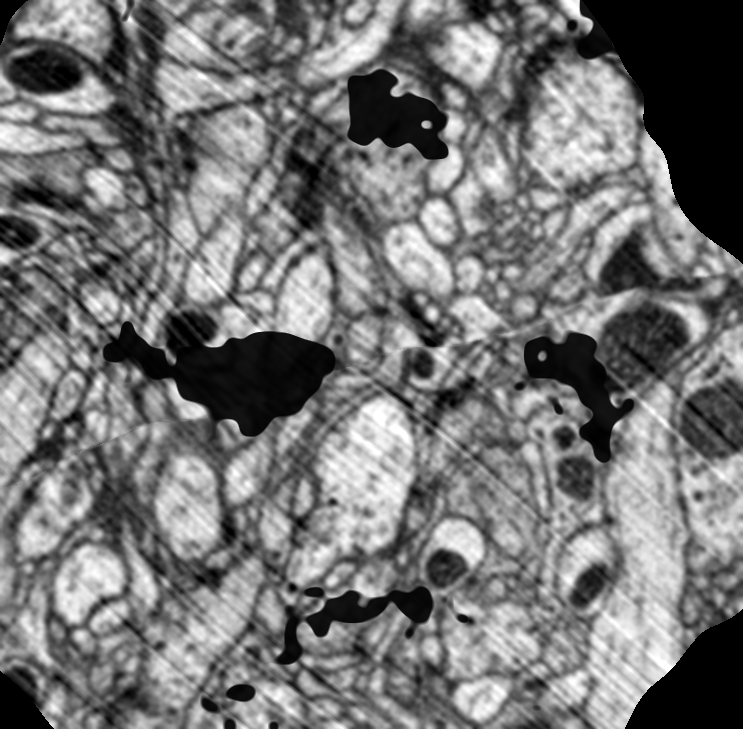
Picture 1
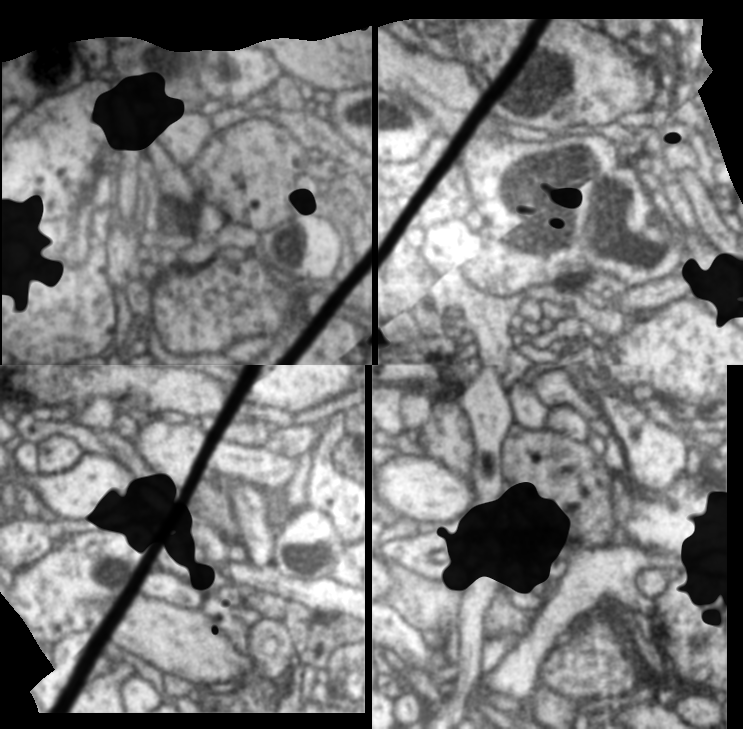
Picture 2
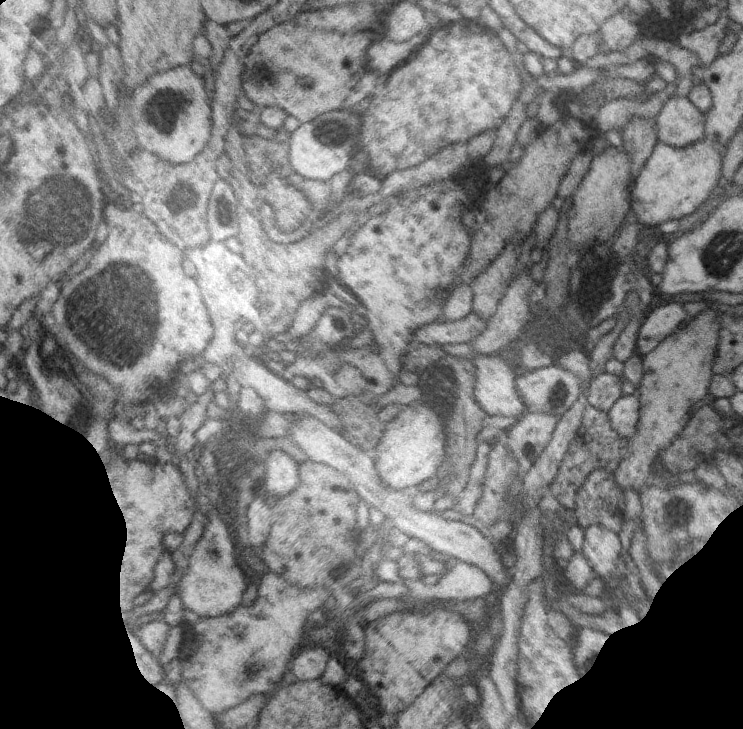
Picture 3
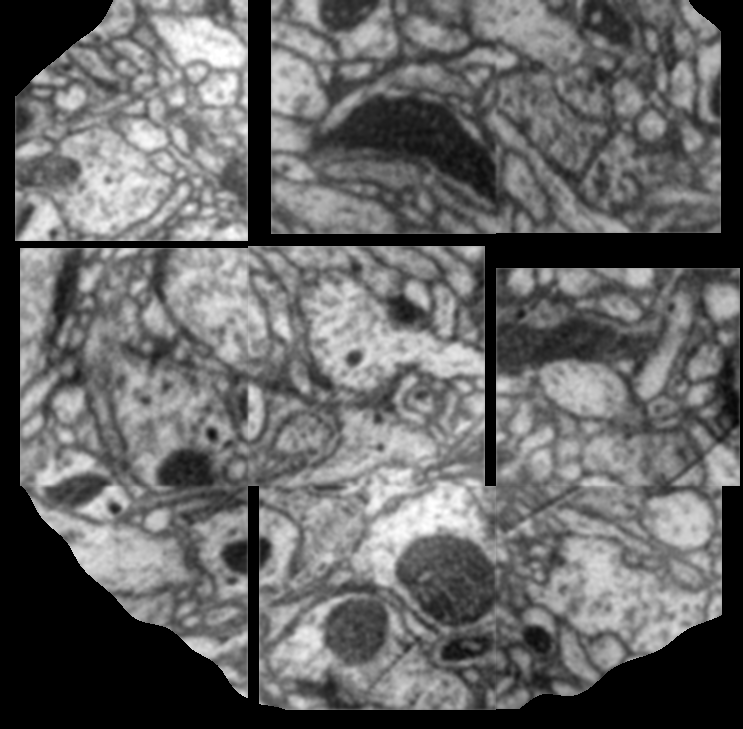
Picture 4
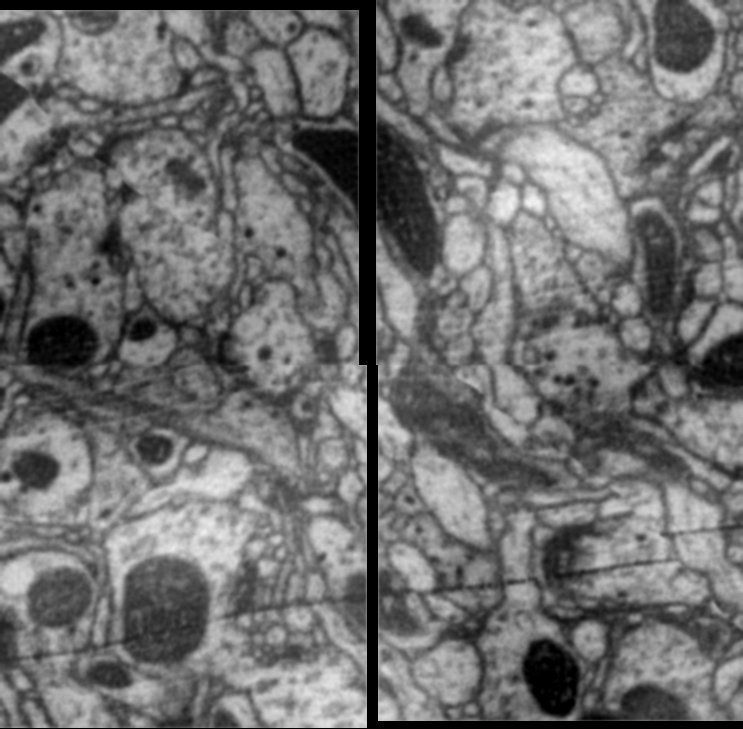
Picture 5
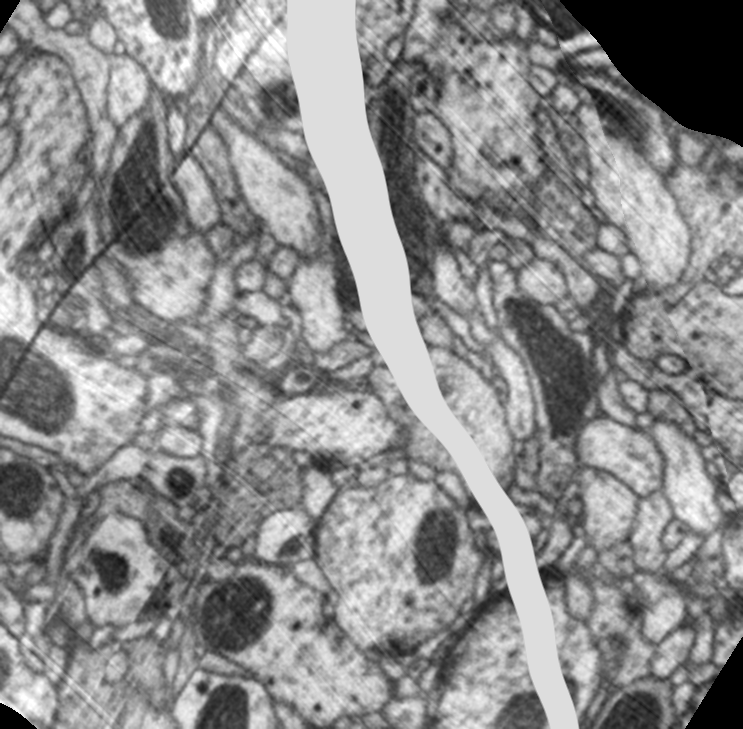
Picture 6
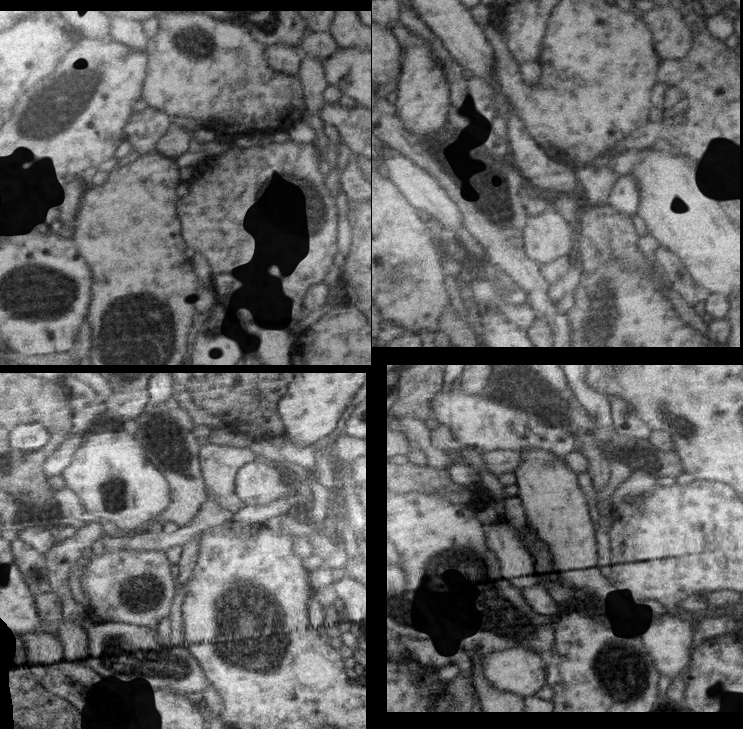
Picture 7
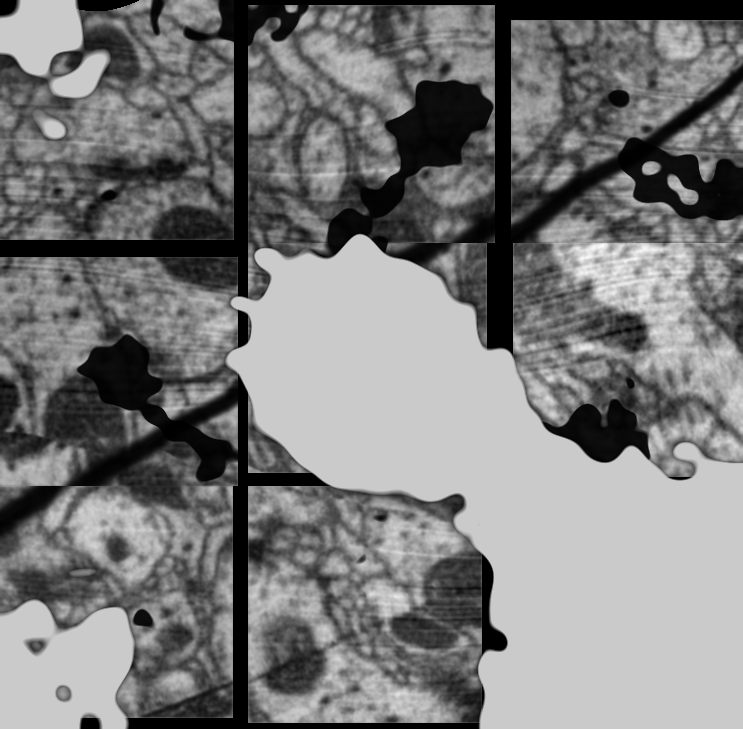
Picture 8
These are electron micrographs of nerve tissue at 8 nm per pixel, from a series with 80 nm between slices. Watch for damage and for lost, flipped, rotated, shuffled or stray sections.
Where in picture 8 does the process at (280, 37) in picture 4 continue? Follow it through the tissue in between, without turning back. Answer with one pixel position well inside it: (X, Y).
(488, 78)

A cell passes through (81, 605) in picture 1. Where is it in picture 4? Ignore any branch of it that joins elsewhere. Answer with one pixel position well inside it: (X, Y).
(283, 83)

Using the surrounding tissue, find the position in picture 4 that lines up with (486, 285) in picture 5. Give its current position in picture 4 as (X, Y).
(514, 166)

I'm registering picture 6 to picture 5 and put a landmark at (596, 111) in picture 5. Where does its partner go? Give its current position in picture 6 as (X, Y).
(726, 257)

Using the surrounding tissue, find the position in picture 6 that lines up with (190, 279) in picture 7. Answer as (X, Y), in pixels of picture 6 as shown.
(310, 592)

